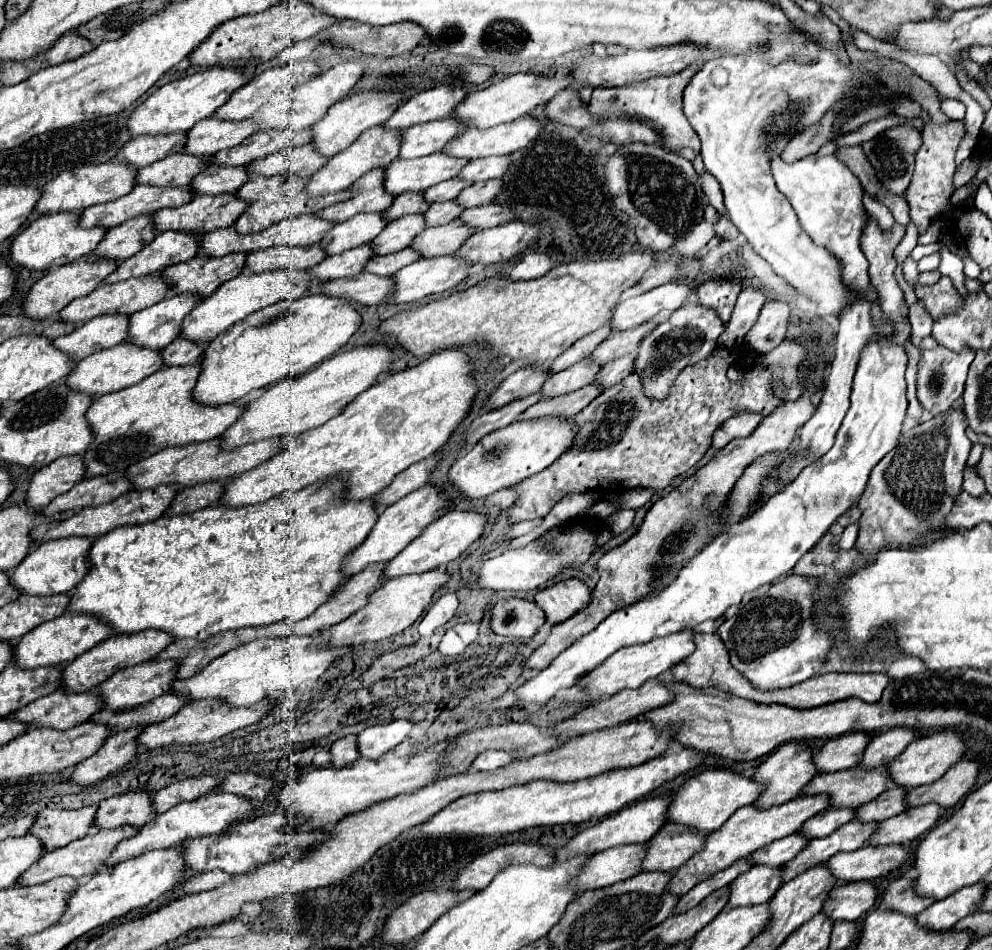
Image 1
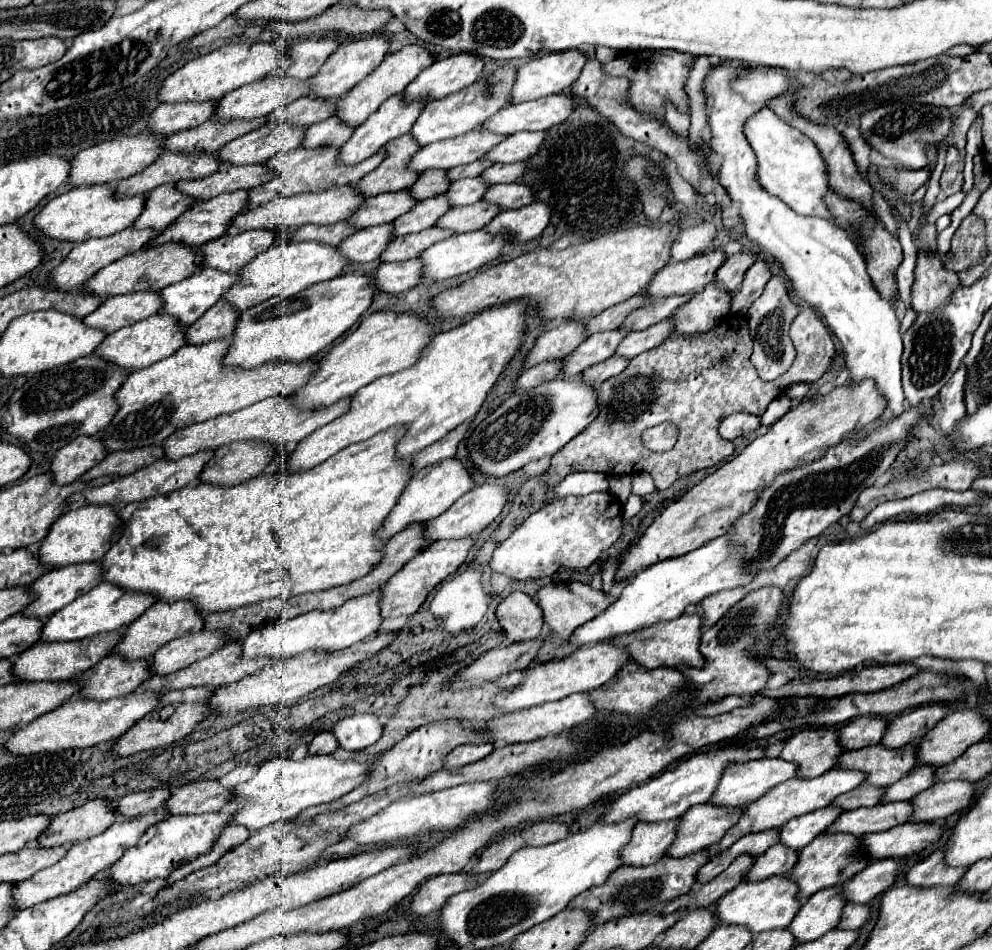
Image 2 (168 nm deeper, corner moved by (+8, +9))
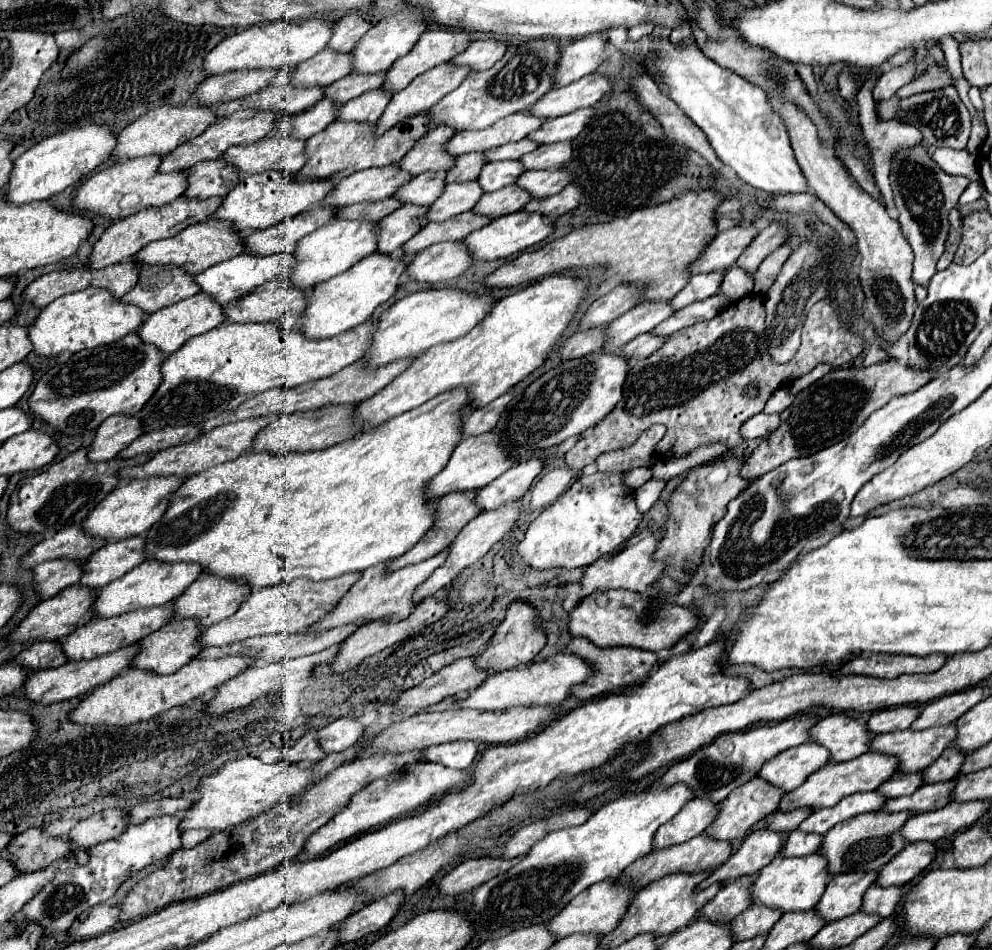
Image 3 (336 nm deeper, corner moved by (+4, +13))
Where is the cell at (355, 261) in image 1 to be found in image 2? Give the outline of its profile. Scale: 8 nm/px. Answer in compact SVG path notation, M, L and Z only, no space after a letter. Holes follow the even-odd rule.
M380 224L372 228L358 230L348 240L344 240L338 248L352 262L370 262L384 252L384 248L392 240L392 224Z

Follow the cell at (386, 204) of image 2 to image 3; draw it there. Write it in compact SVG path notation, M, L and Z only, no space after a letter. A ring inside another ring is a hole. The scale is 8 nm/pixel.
M424 172L404 186L400 186L392 198L400 200L402 204L416 204L416 206L428 206L432 204L440 192L444 190L444 172Z

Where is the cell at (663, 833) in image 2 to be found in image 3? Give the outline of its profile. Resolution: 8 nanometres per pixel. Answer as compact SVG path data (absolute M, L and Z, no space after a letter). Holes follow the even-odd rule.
M692 798L676 818L662 824L654 836L654 850L662 850L674 844L682 844L698 834L702 834L716 816L716 802Z

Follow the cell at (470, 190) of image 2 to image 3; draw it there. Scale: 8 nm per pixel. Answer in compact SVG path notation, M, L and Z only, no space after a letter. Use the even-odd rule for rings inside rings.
M518 160L488 162L478 176L478 184L484 192L494 192L508 184L514 184L522 172L524 172L524 168L520 168Z

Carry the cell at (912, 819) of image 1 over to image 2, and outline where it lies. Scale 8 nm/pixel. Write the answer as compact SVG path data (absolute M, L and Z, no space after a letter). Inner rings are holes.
M964 780L938 782L932 788L912 798L914 814L912 822L934 822L952 816L954 812L966 810L976 800L976 786Z

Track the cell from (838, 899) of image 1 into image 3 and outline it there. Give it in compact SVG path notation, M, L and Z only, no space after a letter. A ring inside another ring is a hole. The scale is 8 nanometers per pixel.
M930 842L906 844L882 870L878 870L876 886L904 886L914 876L918 876L934 858L934 846Z

